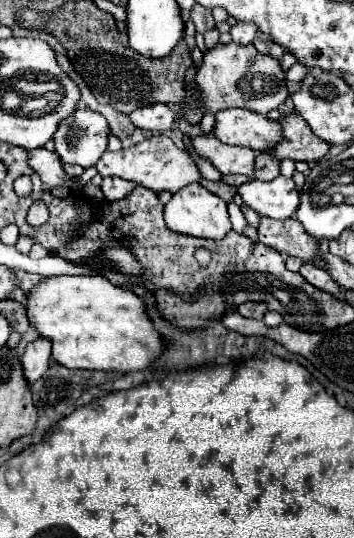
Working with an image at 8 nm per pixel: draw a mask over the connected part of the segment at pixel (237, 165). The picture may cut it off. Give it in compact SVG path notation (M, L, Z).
M213 135L195 137L193 147L201 157L209 159L223 175L235 173L235 175L247 175L249 179L253 179L253 171L255 171L255 167L253 167L255 151L253 149L225 145L221 141L217 141L217 137L213 137Z

